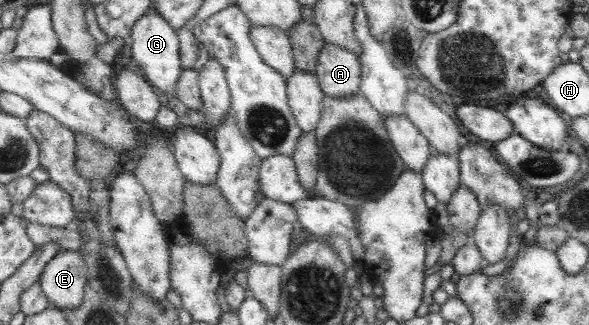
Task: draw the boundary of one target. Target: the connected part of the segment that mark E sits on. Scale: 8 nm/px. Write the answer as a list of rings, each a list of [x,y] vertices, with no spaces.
[[[61,250],[46,266],[40,284],[52,306],[76,309],[85,299],[88,271],[78,251]]]

